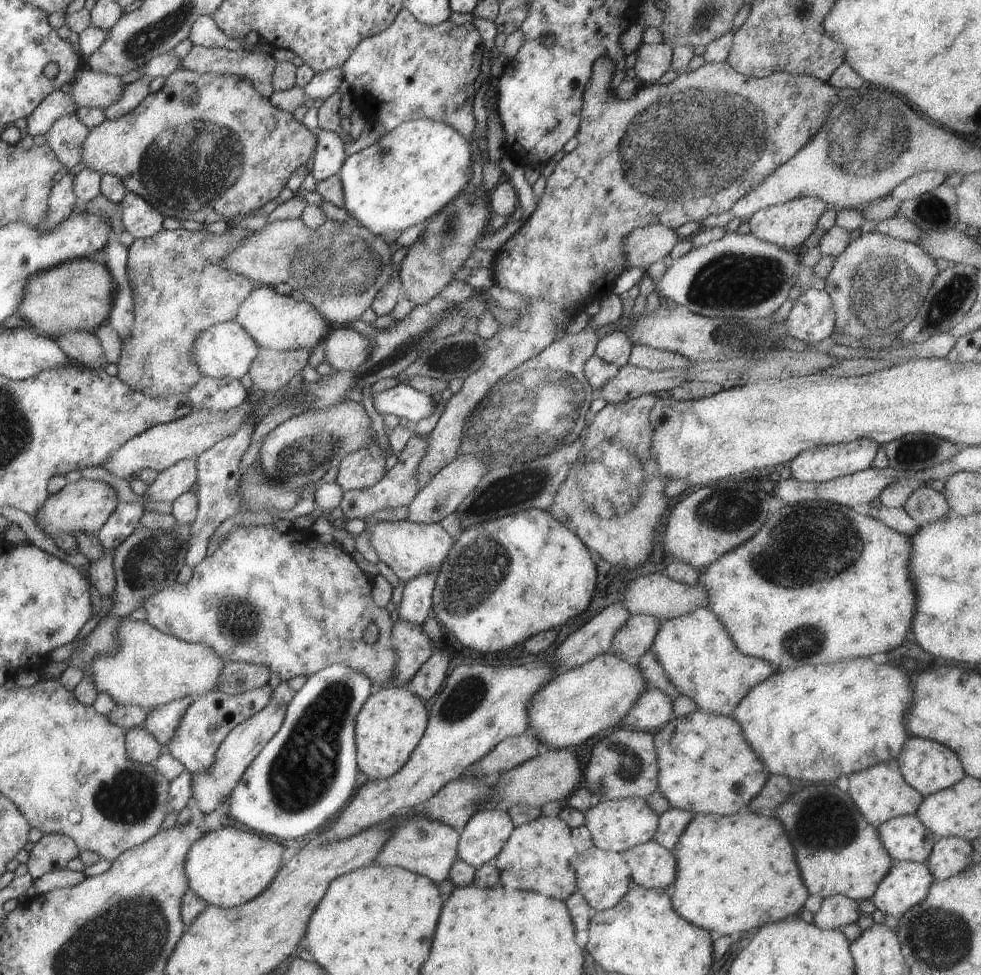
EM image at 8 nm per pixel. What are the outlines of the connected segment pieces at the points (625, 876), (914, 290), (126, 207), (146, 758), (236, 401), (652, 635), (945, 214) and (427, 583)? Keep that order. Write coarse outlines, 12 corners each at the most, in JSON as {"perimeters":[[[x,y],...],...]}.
{"perimeters":[[[596,846],[574,852],[577,890],[609,910],[633,882],[622,853]],[[862,233],[825,292],[835,332],[901,332],[938,274],[918,244]],[[127,191],[122,226],[135,240],[162,230],[166,217]],[[143,725],[128,729],[128,758],[153,765],[161,745]],[[202,376],[186,396],[194,412],[228,412],[249,390],[240,379]],[[630,616],[612,640],[632,666],[655,644],[663,621]],[[943,183],[900,201],[896,216],[920,230],[958,224],[956,190]],[[434,572],[405,584],[400,620],[423,626],[435,614]]]}

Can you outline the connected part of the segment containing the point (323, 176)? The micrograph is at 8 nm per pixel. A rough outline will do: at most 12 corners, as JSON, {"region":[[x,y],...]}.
{"region":[[317,129],[311,173],[321,182],[340,173],[347,155],[336,132]]}

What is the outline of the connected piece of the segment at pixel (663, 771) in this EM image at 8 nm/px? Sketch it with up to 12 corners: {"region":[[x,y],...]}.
{"region":[[733,717],[653,732],[671,809],[729,816],[770,775]]}

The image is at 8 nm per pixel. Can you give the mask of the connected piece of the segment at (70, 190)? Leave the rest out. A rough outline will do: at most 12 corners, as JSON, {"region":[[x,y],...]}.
{"region":[[75,171],[50,190],[48,216],[40,232],[54,230],[73,212]]}

